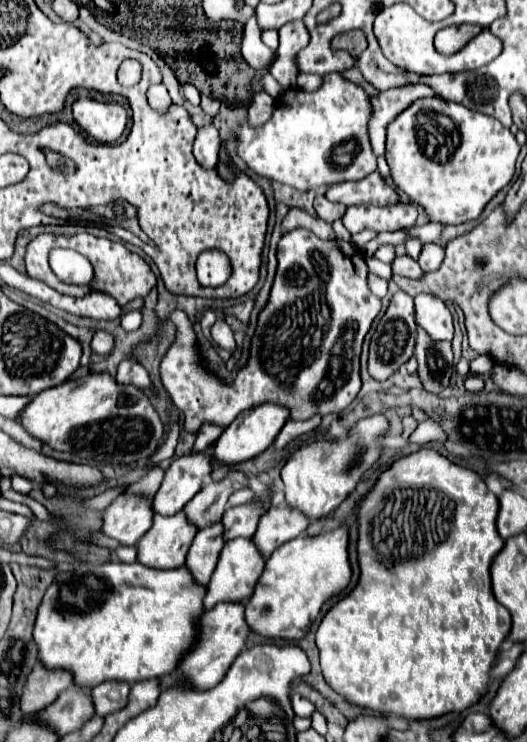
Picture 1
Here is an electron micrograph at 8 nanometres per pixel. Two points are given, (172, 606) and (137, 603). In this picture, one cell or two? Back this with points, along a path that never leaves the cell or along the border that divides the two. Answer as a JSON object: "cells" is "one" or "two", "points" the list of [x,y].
{"cells":"one","points":[[152,612]]}

